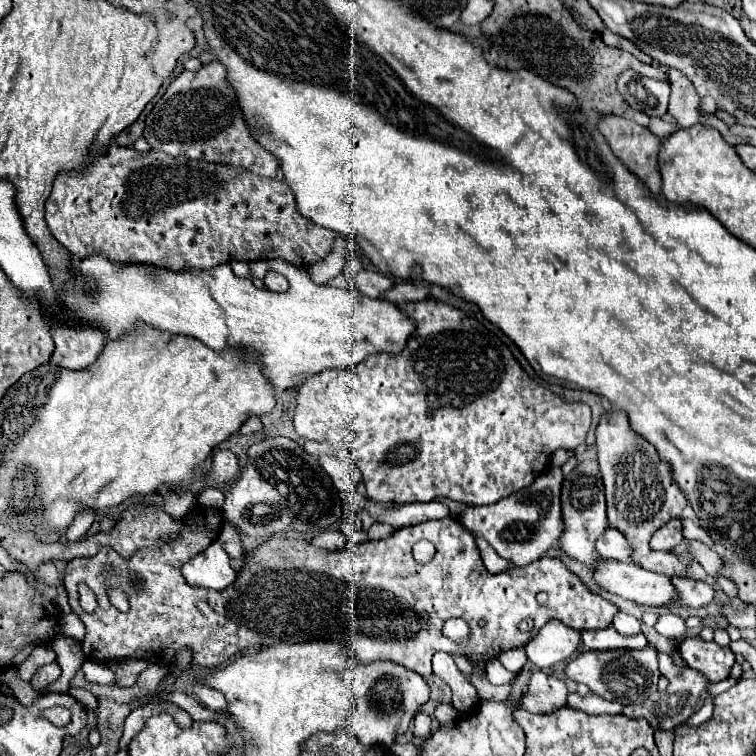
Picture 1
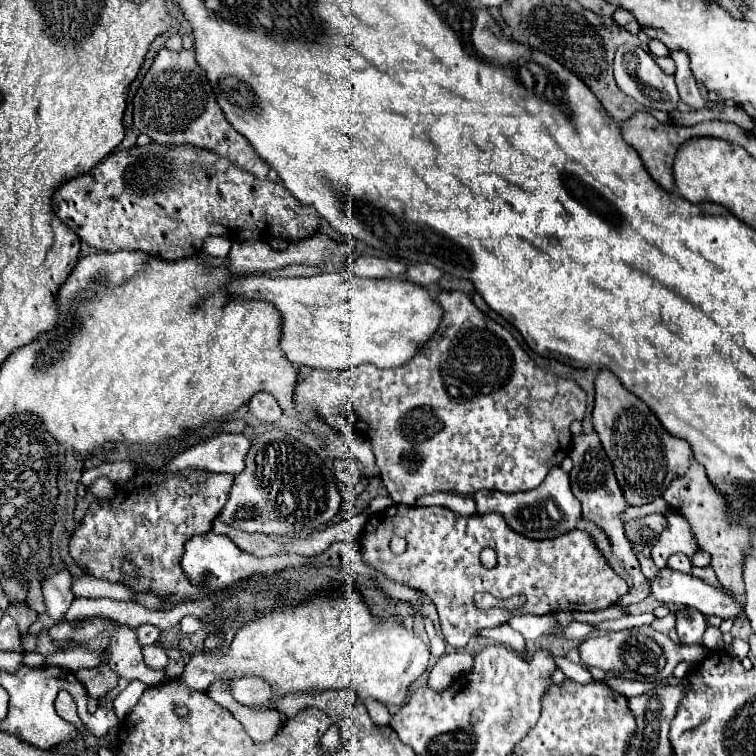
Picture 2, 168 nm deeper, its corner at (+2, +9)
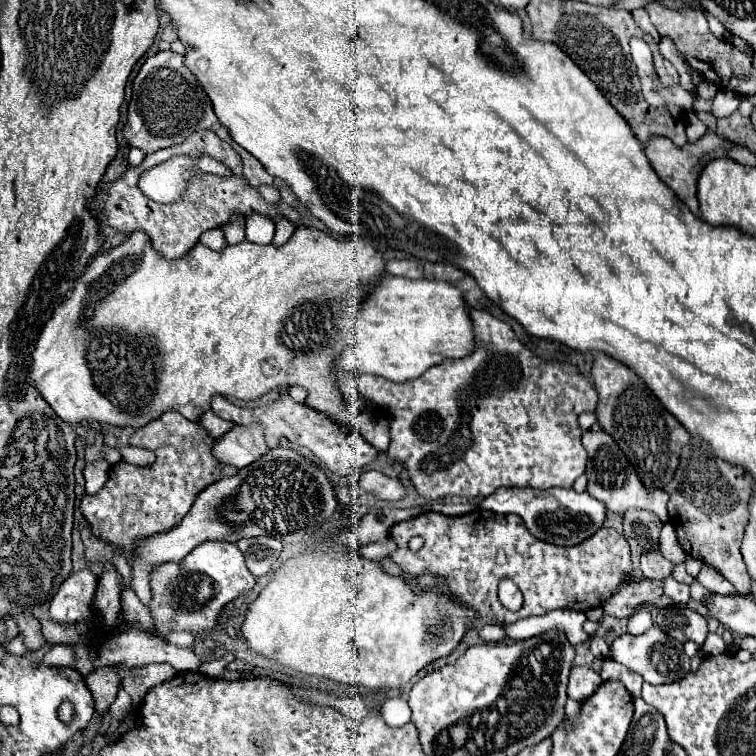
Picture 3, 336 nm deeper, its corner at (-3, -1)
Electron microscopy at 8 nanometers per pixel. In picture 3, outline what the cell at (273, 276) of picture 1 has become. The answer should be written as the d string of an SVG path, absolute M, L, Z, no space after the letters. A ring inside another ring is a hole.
M297 227L291 239L283 247L257 245L251 241L243 241L239 245L227 245L223 251L211 251L201 243L197 243L189 251L189 255L175 261L167 261L159 257L151 247L149 237L137 231L129 235L129 241L121 243L115 249L99 253L91 261L83 277L77 281L75 289L65 297L65 301L55 309L55 315L43 327L35 343L35 349L31 353L27 377L29 377L29 383L43 395L49 407L57 413L57 417L71 427L81 425L85 421L87 423L97 421L97 423L115 425L115 427L139 429L147 421L157 419L165 411L177 411L189 421L199 421L199 417L209 411L209 403L215 395L223 395L227 399L239 399L239 401L255 401L277 387L279 389L303 387L307 391L307 399L305 399L307 407L311 407L313 411L319 411L321 415L327 415L333 423L347 425L349 405L345 399L341 399L339 391L335 389L335 375L333 375L333 355L337 355L345 347L345 341L343 341L343 333L331 325L331 315L333 315L331 303L345 303L349 311L355 311L359 299L363 299L367 291L371 291L373 283L383 271L385 271L385 263L381 259L381 253L375 247L367 245L361 239L337 241L331 235L311 227Z

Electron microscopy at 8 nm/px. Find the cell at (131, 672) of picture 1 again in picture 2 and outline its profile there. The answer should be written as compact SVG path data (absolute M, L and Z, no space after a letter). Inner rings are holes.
M108 663L100 665L96 669L78 669L76 677L86 687L88 695L94 699L104 697L118 683L118 675L108 667Z

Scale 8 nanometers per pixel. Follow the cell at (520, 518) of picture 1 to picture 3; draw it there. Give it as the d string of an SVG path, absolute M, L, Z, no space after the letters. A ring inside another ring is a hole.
M497 489L493 495L485 497L479 505L485 511L493 513L515 513L523 519L525 527L541 541L553 543L553 545L577 545L585 539L589 539L597 529L601 529L601 523L607 515L601 501L593 499L589 493L577 493L573 489Z

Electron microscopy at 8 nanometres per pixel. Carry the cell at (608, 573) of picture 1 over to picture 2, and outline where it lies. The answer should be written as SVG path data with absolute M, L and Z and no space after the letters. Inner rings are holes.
M664 567L660 577L650 581L650 591L662 603L676 603L676 605L694 607L704 615L716 615L720 619L736 619L736 617L740 617L744 613L744 605L738 599L734 599L730 593L726 593L726 591L722 591L722 589L718 589L718 587L698 579L698 577L692 577L688 573L674 571L670 567Z

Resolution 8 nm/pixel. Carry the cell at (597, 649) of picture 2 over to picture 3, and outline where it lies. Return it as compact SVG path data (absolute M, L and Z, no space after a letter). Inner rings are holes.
M651 627L643 635L623 633L611 645L611 659L617 663L623 663L631 671L639 673L649 685L675 683L675 681L683 679L683 675L689 673L689 657L683 653L683 643L677 639L671 639L659 627Z

